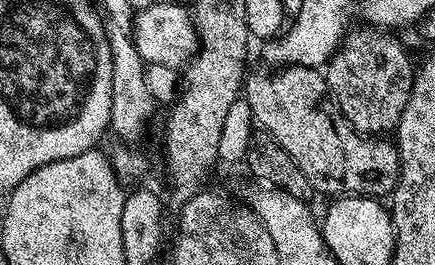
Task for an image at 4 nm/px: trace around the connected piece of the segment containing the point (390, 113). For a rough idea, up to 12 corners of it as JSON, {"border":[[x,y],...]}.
{"border":[[362,26],[325,64],[356,132],[397,129],[416,68],[393,31]]}

